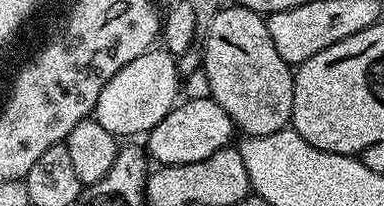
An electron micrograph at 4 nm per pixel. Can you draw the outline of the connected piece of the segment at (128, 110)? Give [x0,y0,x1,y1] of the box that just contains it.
[93,48,181,135]

